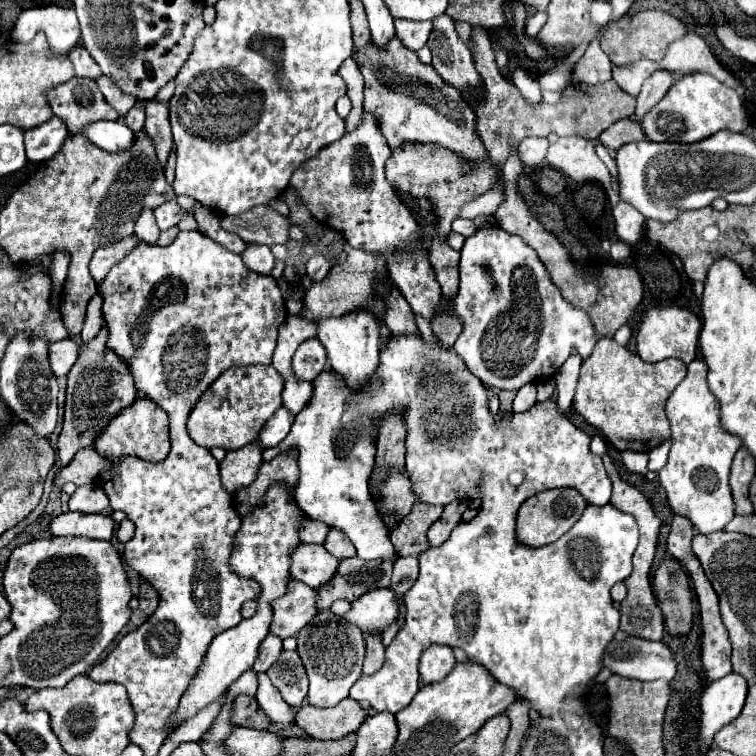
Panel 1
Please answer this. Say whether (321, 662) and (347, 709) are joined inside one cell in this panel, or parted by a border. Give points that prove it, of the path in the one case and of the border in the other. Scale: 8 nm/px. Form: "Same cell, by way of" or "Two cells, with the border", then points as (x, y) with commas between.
Two cells, with the border (306, 702), (316, 708), (333, 708), (336, 707), (336, 704), (339, 704), (342, 700), (345, 700), (347, 699), (347, 697), (349, 697)

